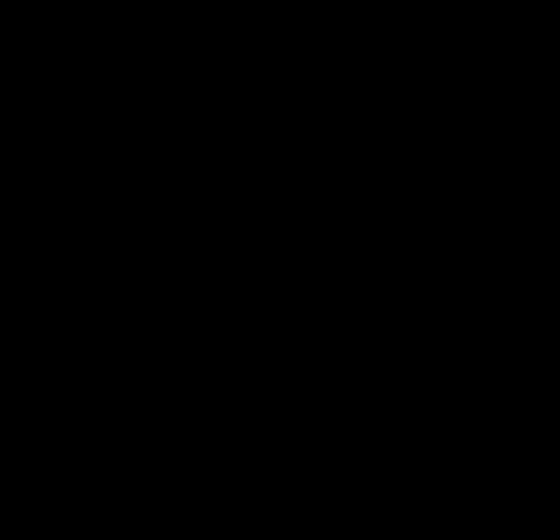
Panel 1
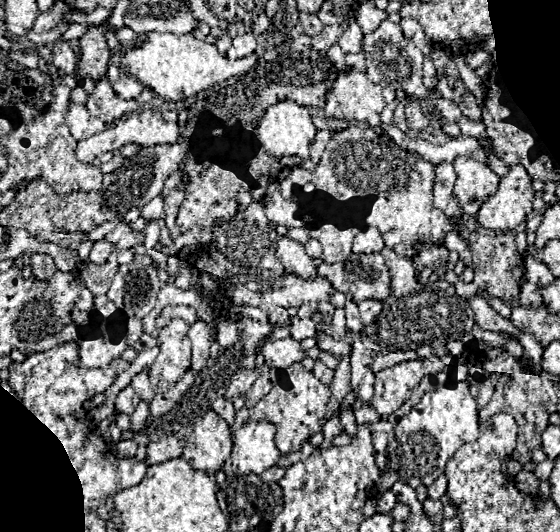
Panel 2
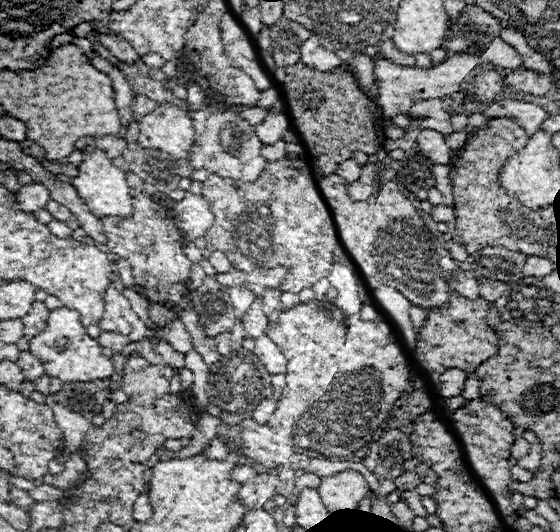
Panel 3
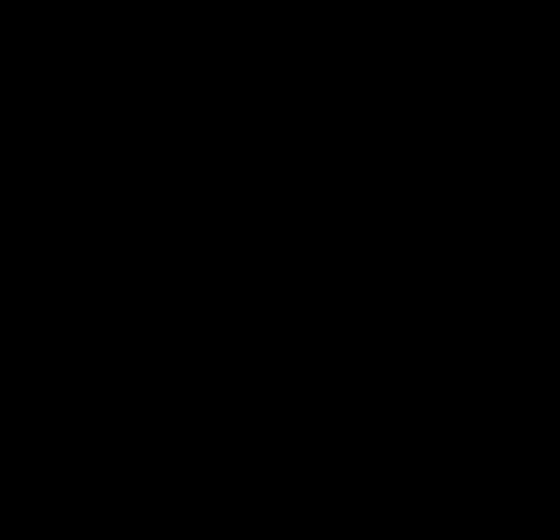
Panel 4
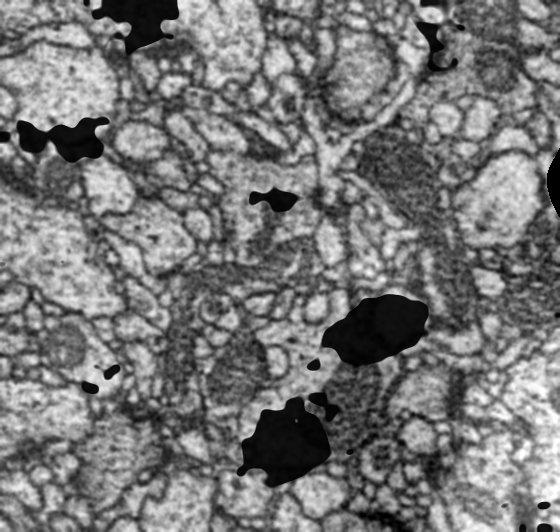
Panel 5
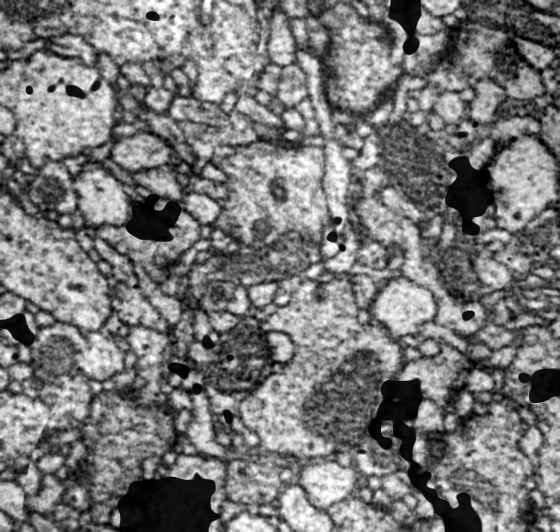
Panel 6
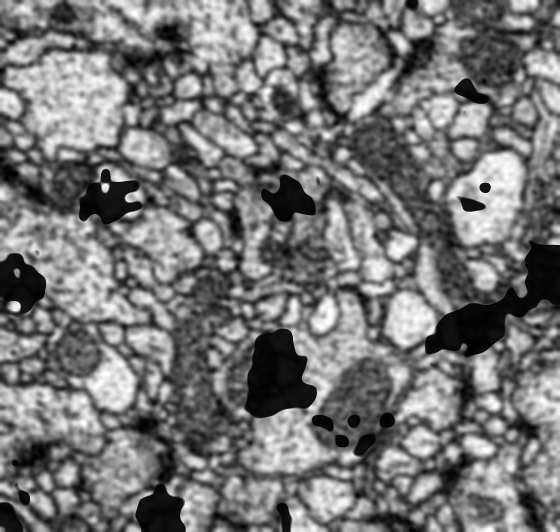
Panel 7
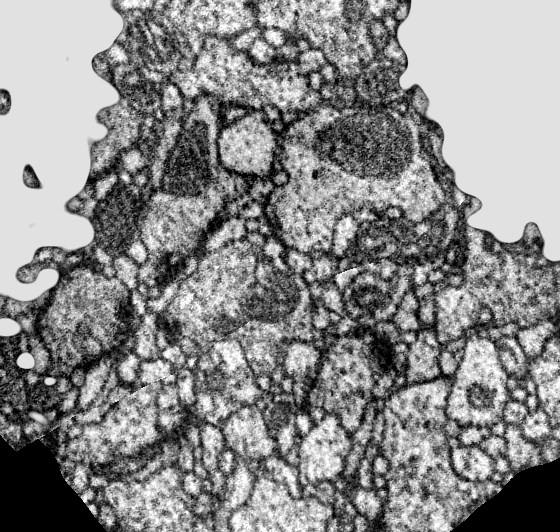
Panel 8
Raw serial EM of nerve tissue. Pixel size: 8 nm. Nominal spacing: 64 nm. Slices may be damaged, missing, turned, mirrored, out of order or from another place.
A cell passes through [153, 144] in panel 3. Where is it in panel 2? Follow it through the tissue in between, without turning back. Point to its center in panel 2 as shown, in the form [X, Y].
[206, 450]

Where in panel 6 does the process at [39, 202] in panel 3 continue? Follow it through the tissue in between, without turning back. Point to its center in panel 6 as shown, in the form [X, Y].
[52, 191]

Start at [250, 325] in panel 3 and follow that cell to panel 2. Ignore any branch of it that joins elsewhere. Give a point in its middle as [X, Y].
[292, 254]

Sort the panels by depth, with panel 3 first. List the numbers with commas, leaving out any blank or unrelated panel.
3, 8, 6, 5, 7, 2

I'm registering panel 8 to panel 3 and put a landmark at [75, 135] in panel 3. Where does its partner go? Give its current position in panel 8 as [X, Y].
[297, 506]

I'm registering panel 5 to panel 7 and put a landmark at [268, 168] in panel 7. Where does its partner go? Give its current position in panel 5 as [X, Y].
[260, 162]

